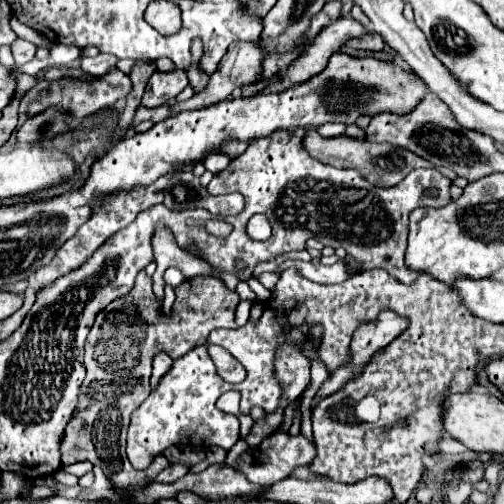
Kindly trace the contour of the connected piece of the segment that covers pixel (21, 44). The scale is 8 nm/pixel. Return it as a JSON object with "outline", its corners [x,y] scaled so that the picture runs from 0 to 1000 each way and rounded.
{"outline":[[[32,79],[24,87],[24,111],[28,111],[28,123],[32,131],[44,131],[52,123],[60,123],[67,111],[71,111],[71,91],[63,83],[52,83],[52,79]]]}

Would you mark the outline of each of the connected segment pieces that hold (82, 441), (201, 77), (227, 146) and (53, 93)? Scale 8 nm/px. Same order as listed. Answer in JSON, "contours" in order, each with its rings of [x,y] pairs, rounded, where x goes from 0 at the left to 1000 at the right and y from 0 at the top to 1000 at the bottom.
{"contours":[[[[278,540],[258,583],[230,591],[194,623],[167,687],[171,750],[159,766],[155,813],[147,813],[147,829],[139,829],[123,869],[123,921],[175,913],[187,925],[198,925],[226,972],[238,976],[242,996],[258,996],[258,980],[302,960],[335,923],[329,907],[315,901],[298,929],[278,937],[266,933],[250,909],[258,821],[290,794],[290,782],[298,782],[302,710],[313,698],[329,698],[337,710],[357,710],[385,687],[401,687],[425,651],[472,651],[464,643],[472,587],[452,579],[433,552],[373,552],[349,567],[345,579],[349,595],[341,623],[329,627],[321,599],[302,575],[302,552],[290,540]]],[[[381,131],[377,139],[373,139],[373,159],[377,159],[377,171],[385,175],[385,187],[393,183],[393,179],[401,179],[401,175],[409,175],[409,163],[413,163],[413,151],[397,139],[397,135],[389,135],[389,131]]],[[[448,278],[429,302],[444,302],[444,306],[452,306],[452,310],[460,310],[460,313],[468,313],[468,310],[476,310],[488,294],[492,294],[492,286],[496,282],[476,282],[476,278]]],[[[234,135],[218,139],[214,147],[206,147],[202,155],[187,159],[187,163],[159,163],[159,159],[143,159],[143,155],[123,155],[111,163],[99,163],[99,171],[71,194],[67,206],[60,206],[56,214],[56,230],[83,222],[95,210],[119,210],[127,218],[135,218],[143,230],[167,234],[175,226],[187,226],[190,218],[206,214],[206,210],[222,210],[230,206],[238,194],[250,194],[262,179],[262,159],[254,147],[238,143]]]]}

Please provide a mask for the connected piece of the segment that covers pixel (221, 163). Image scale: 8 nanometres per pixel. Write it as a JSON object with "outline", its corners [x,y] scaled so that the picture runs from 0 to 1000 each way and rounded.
{"outline":[[[417,306],[409,317],[405,317],[405,329],[409,329],[409,337],[417,337],[417,341],[437,341],[437,337],[444,337],[452,325],[456,325],[456,317],[460,313],[448,313],[448,310],[440,310],[440,306]]]}

